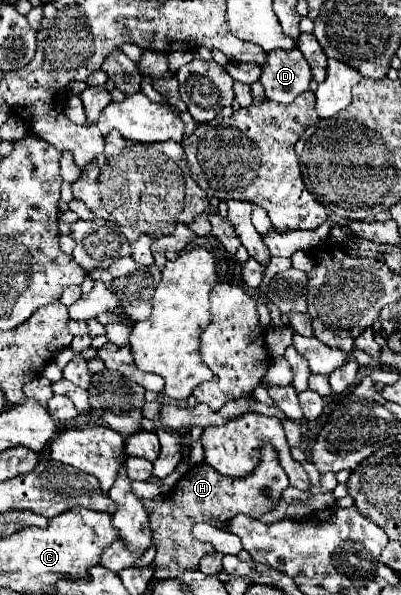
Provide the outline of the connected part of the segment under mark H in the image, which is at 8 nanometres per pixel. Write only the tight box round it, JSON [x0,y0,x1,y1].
[144,444,288,578]

